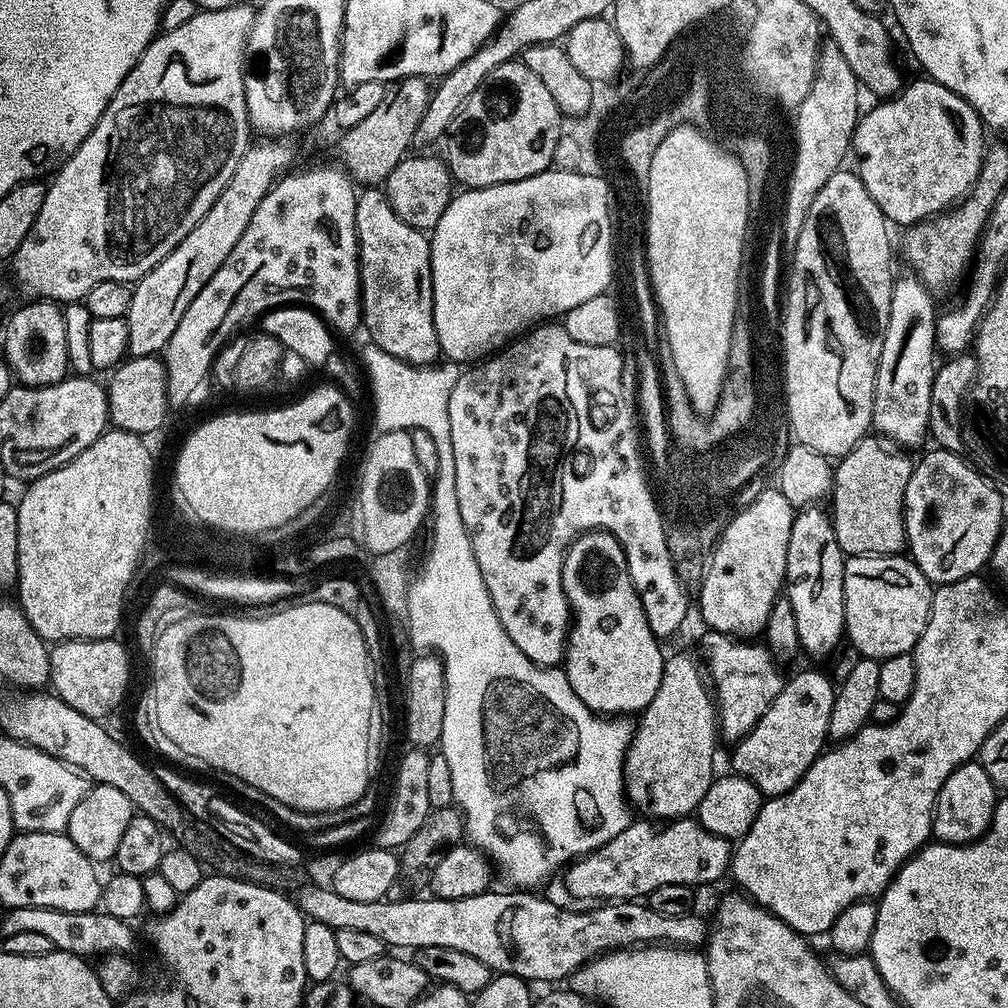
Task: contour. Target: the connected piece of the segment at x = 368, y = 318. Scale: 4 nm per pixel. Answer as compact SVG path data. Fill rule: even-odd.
M368 186L356 198L356 243L360 246L362 324L372 335L371 343L407 364L435 365L442 353L432 313L429 237L394 214L383 187Z

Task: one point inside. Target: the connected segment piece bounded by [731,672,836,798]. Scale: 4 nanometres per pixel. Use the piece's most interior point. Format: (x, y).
(777, 751)

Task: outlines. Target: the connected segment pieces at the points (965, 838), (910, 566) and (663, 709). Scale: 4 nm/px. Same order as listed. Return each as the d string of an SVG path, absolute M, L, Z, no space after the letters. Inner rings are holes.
M979 762L958 766L946 778L936 799L936 810L932 817L932 836L945 844L970 844L979 840L992 825L996 809L998 789Z
M873 554L870 556L848 556L844 562L844 630L847 641L850 640L853 646L860 651L859 655L866 660L882 661L886 658L894 658L894 654L912 652L928 621L933 591L934 585L932 581L924 577L920 567L918 567L918 565L916 565L916 563L914 563L907 555L897 554L894 556L877 556Z
M669 655L665 659L658 694L654 694L651 702L639 713L638 720L640 725L635 725L632 743L624 753L624 789L627 799L644 811L641 813L652 818L691 817L699 809L702 798L706 798L706 790L710 790L714 779L712 763L716 760L718 712L709 689L708 692L704 689L700 672L690 657Z

